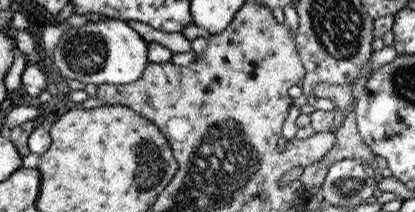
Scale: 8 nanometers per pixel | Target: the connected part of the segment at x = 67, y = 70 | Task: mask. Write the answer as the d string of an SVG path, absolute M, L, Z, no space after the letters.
M107 18L98 22L87 21L79 28L66 25L52 59L58 72L67 78L85 84L124 85L141 78L149 62L147 45L148 42L127 21Z

